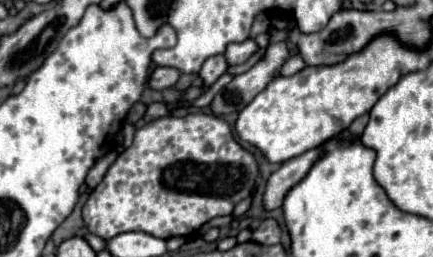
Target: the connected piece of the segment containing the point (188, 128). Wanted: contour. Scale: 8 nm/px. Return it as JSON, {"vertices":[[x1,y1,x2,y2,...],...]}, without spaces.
{"vertices":[[160,117,140,127,134,135,134,143,112,163,82,209,84,223,90,233,102,237,104,241,128,231,144,231,158,239,188,237,196,233,206,221,220,215,232,215,234,207,250,195,256,175,256,159,234,141,230,125,220,117]]}

